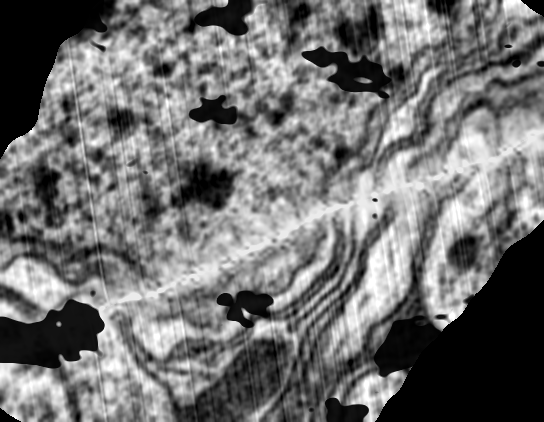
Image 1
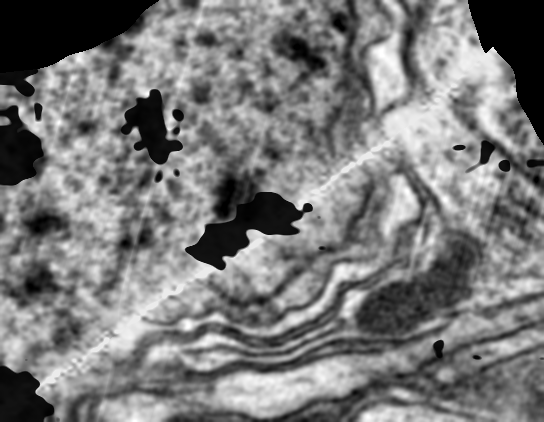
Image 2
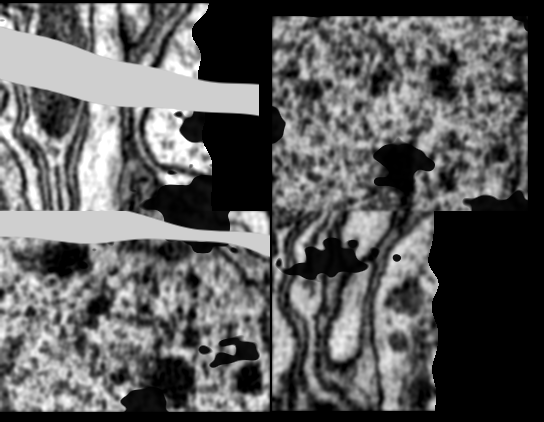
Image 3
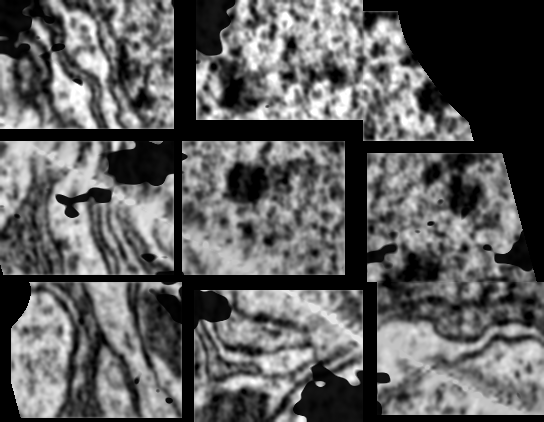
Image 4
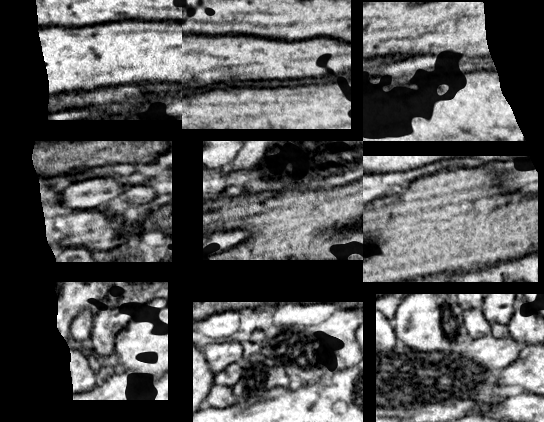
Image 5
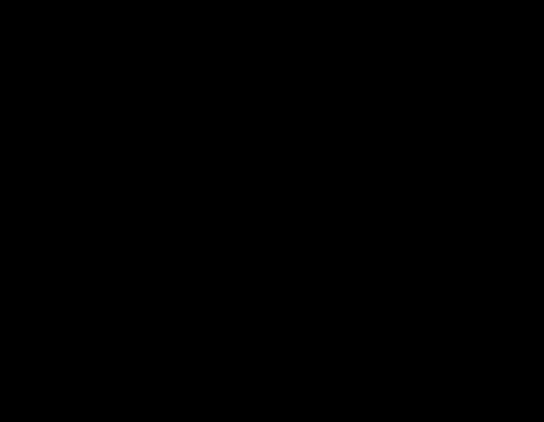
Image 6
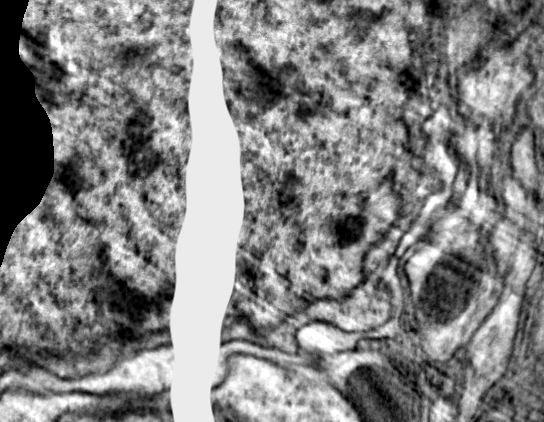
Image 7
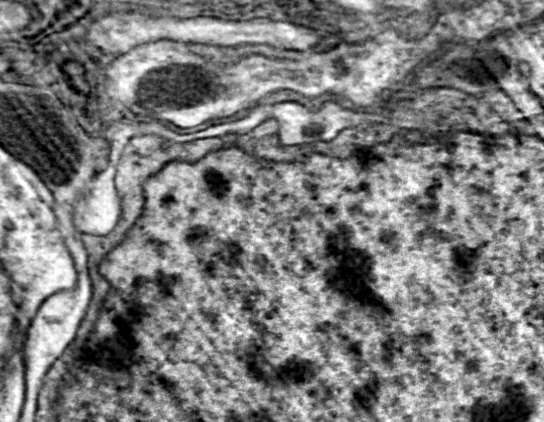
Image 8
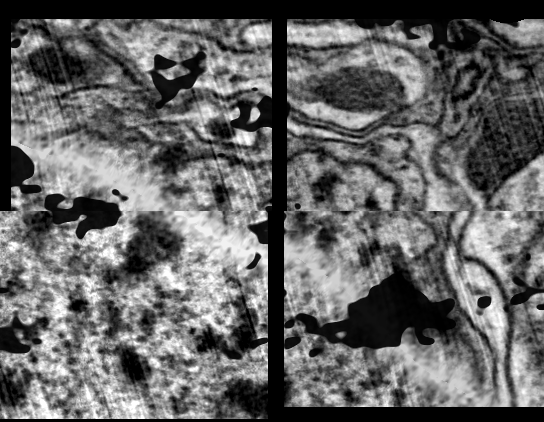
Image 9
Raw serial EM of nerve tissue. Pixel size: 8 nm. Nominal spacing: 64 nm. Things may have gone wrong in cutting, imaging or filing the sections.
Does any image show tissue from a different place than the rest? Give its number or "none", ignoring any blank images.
5

